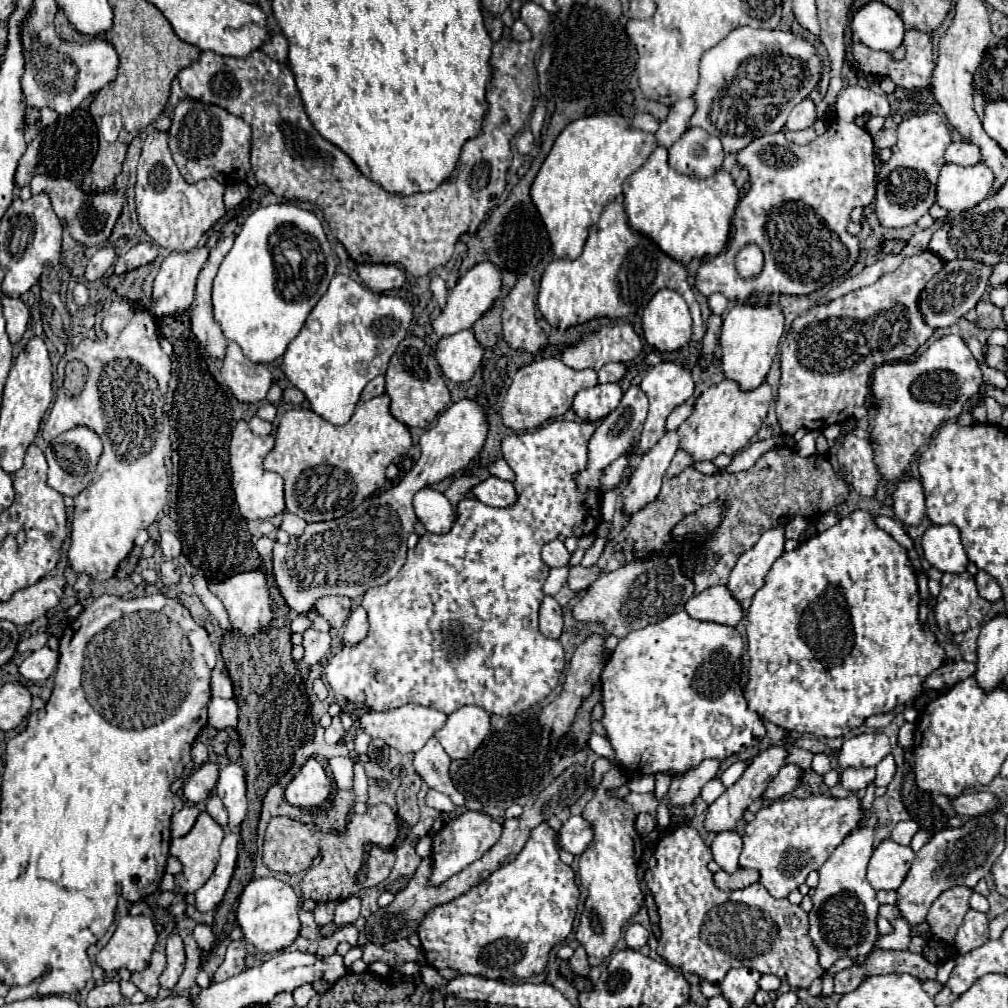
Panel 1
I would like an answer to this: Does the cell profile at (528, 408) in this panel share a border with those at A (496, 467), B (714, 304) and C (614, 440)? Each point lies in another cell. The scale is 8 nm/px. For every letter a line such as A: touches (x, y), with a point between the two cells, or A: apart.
A: apart
B: apart
C: apart

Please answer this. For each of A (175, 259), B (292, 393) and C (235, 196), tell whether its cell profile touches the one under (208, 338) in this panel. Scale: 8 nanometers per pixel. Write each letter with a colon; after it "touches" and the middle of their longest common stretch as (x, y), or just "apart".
A: touches (199, 273)
B: apart
C: apart

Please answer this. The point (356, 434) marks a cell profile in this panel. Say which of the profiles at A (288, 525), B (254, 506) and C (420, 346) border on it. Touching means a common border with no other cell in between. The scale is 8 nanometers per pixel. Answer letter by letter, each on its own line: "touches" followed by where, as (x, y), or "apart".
A: touches (296, 515)
B: touches (274, 471)
C: touches (393, 415)

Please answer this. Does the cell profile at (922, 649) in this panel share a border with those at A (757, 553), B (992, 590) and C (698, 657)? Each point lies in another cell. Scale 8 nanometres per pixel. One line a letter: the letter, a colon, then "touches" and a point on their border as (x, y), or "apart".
A: touches (767, 574)
B: apart
C: touches (750, 709)

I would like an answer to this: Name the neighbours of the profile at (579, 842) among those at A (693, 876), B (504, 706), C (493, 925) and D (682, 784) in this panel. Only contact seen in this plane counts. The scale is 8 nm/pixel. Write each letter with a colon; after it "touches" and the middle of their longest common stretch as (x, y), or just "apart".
A: apart
B: apart
C: touches (556, 841)
D: apart

